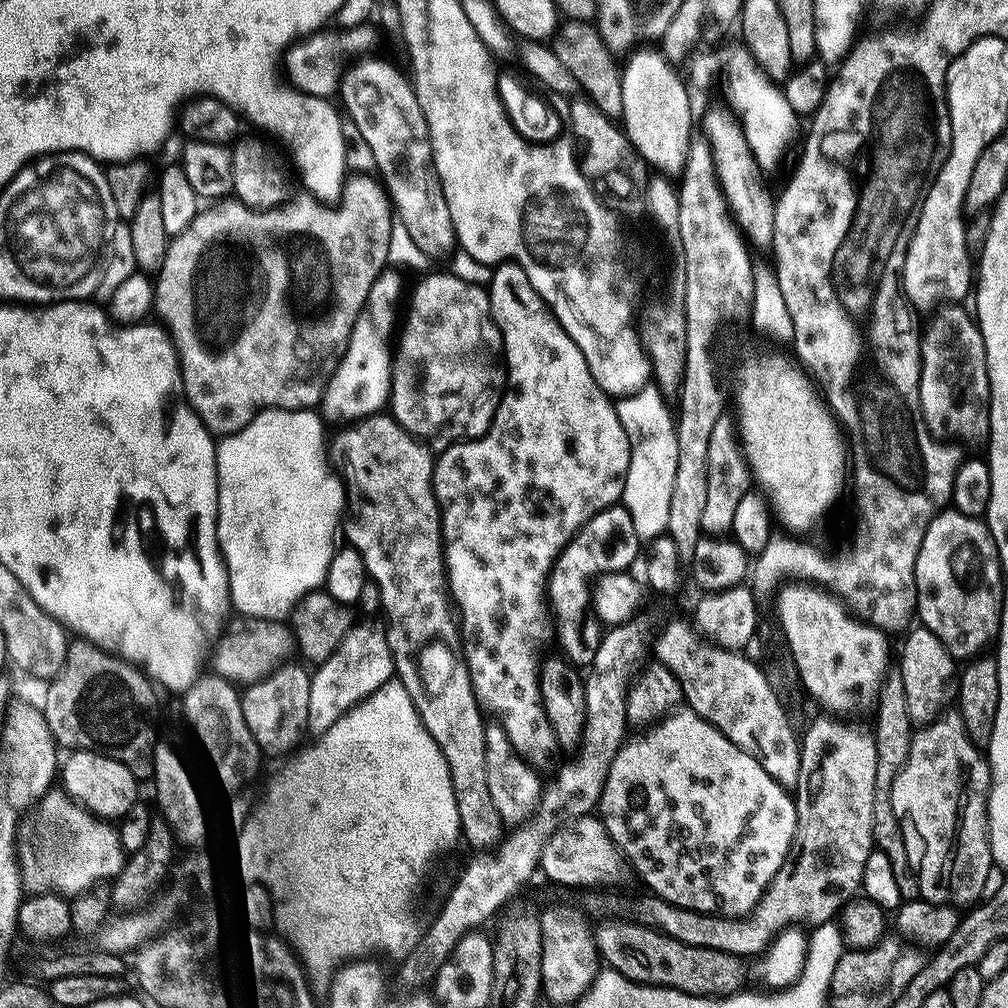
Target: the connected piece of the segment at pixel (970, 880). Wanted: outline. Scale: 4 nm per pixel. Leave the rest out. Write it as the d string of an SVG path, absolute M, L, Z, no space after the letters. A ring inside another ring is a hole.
M945 711L940 717L937 717L936 720L931 721L928 725L921 727L913 733L908 757L892 781L891 798L893 800L894 814L900 824L901 834L903 834L903 842L905 844L905 850L908 853L909 863L915 868L917 880L920 884L920 896L932 904L946 905L955 908L962 908L962 906L966 905L966 907L969 907L975 905L977 901L985 895L984 888L988 884L990 870L994 868L992 851L989 848L988 842L987 793L990 787L991 768L988 765L987 759L967 736L958 711Z

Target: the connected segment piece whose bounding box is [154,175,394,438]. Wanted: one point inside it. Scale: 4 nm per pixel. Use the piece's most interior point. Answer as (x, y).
(279, 360)

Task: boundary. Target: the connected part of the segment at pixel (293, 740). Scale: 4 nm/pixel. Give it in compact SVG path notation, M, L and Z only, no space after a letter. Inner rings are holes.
M284 666L273 671L272 675L249 685L243 693L241 704L247 725L255 733L260 746L274 754L293 753L302 743L308 732L309 700L312 677L300 668Z

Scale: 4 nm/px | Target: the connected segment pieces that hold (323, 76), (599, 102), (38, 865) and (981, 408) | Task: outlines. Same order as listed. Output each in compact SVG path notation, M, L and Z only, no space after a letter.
M367 22L363 24L356 24L350 27L321 29L317 33L313 33L306 39L299 41L295 47L288 49L285 52L284 70L287 75L296 72L295 81L302 86L306 86L306 90L314 96L329 97L330 92L334 92L338 87L340 81L343 79L347 68L356 60L365 57L370 48L374 47L378 34L373 23Z
M565 19L557 27L550 40L552 53L570 70L570 74L575 78L577 85L597 107L601 108L607 116L620 118L624 115L622 106L622 72L621 69L612 62L613 57L608 48L604 45L595 23L587 19Z
M68 794L44 796L40 813L29 828L21 827L16 837L16 855L19 859L20 881L29 893L38 896L75 898L97 887L99 880L111 881L123 870L126 853L120 845L119 831L107 819L97 816Z
M944 306L931 317L928 329L923 329L920 341L920 413L924 415L924 425L933 437L965 446L968 442L980 443L990 430L988 413L988 367L986 366L986 346L980 333L980 325L960 306Z

